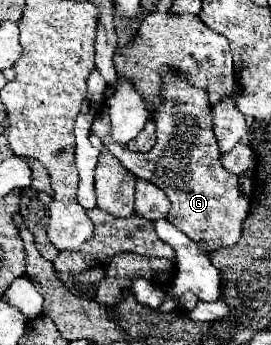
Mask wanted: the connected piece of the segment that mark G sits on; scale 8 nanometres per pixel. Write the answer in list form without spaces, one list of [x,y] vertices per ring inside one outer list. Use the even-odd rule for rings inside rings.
[[[164,71],[162,95],[164,95],[164,103],[160,105],[160,111],[154,115],[156,135],[158,135],[156,145],[144,154],[133,152],[126,145],[119,143],[108,143],[108,149],[120,159],[120,163],[128,171],[132,171],[136,177],[152,181],[156,187],[160,187],[168,195],[168,199],[172,201],[168,221],[172,225],[176,225],[190,239],[204,241],[208,247],[230,247],[240,239],[242,221],[248,215],[248,199],[238,191],[236,175],[228,173],[220,163],[220,151],[218,151],[214,131],[212,131],[210,101],[206,99],[206,91],[190,87],[184,79],[180,79],[178,73]]]

